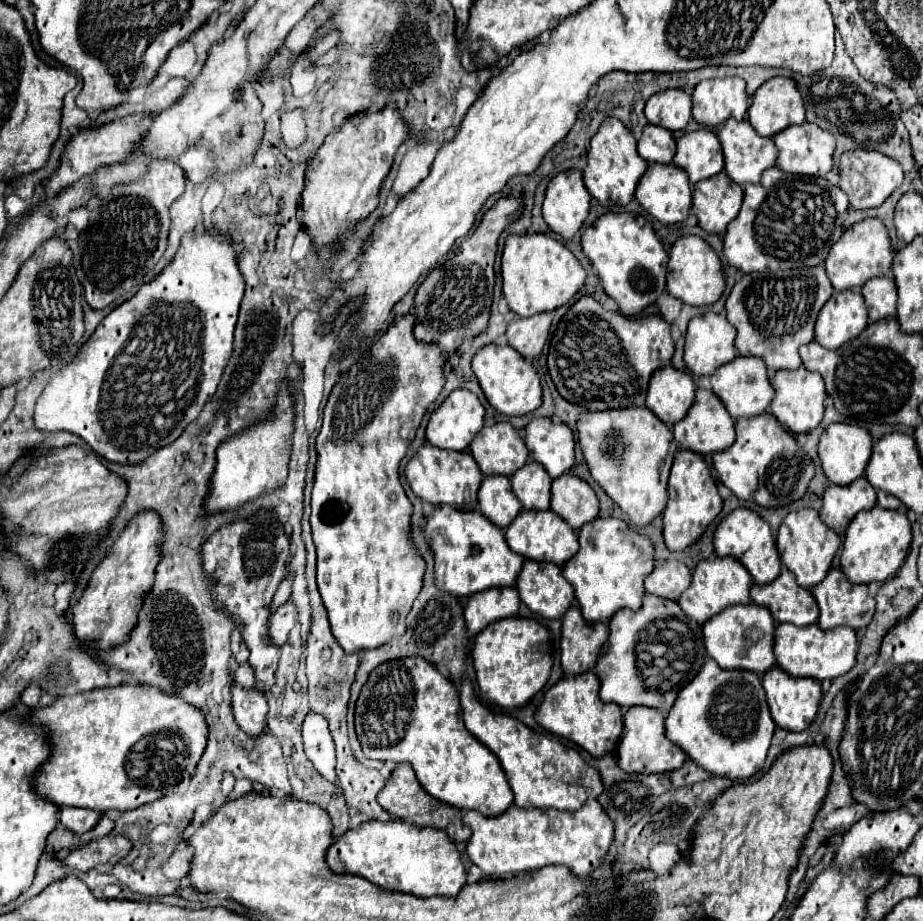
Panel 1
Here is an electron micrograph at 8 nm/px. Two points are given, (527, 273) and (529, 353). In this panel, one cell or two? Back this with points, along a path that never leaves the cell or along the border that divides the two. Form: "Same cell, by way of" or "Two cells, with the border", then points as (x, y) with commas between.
Two cells, with the border (515, 316), (526, 318), (531, 317), (532, 315), (539, 315), (545, 312), (552, 313)

